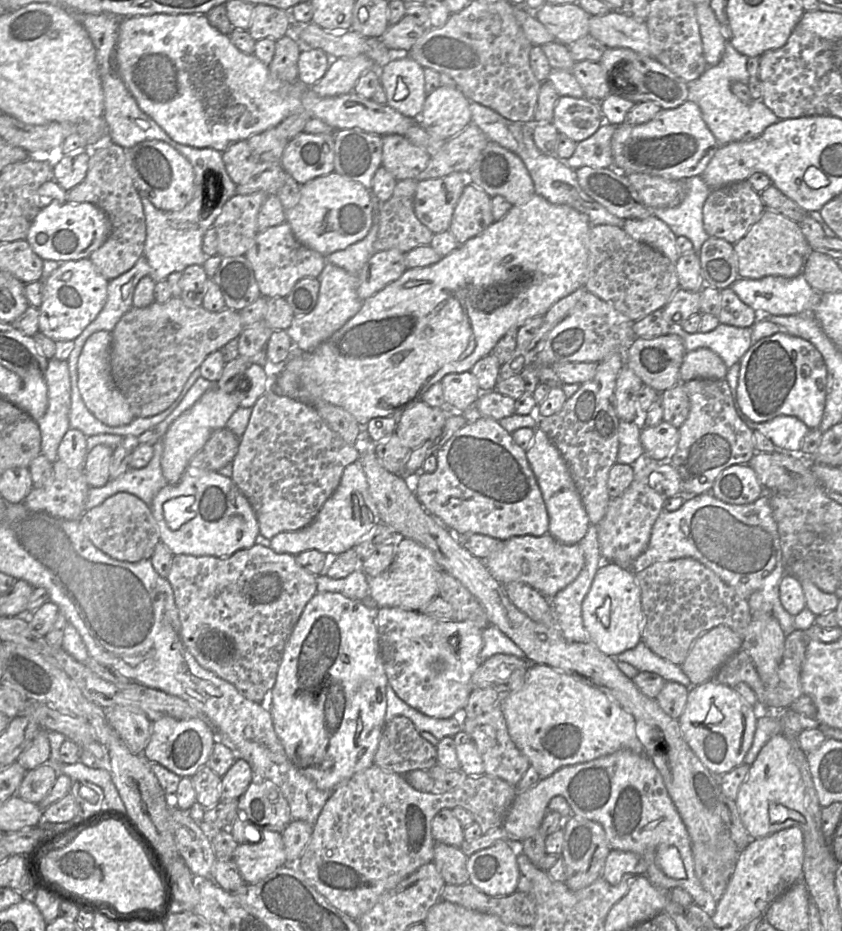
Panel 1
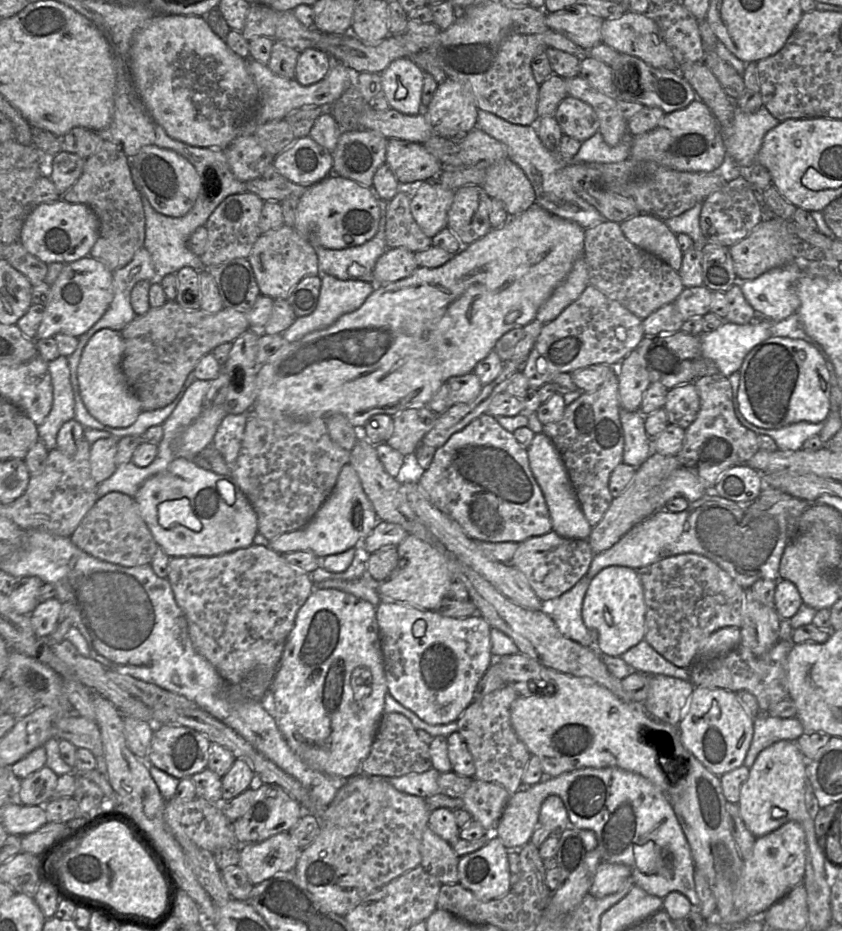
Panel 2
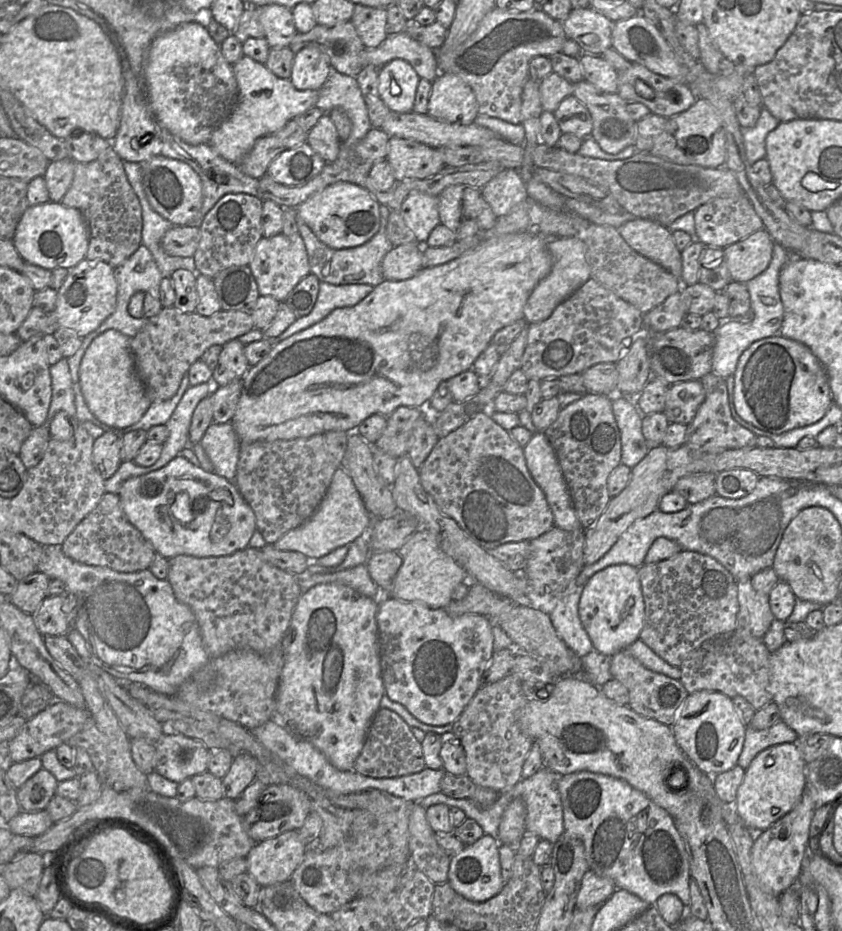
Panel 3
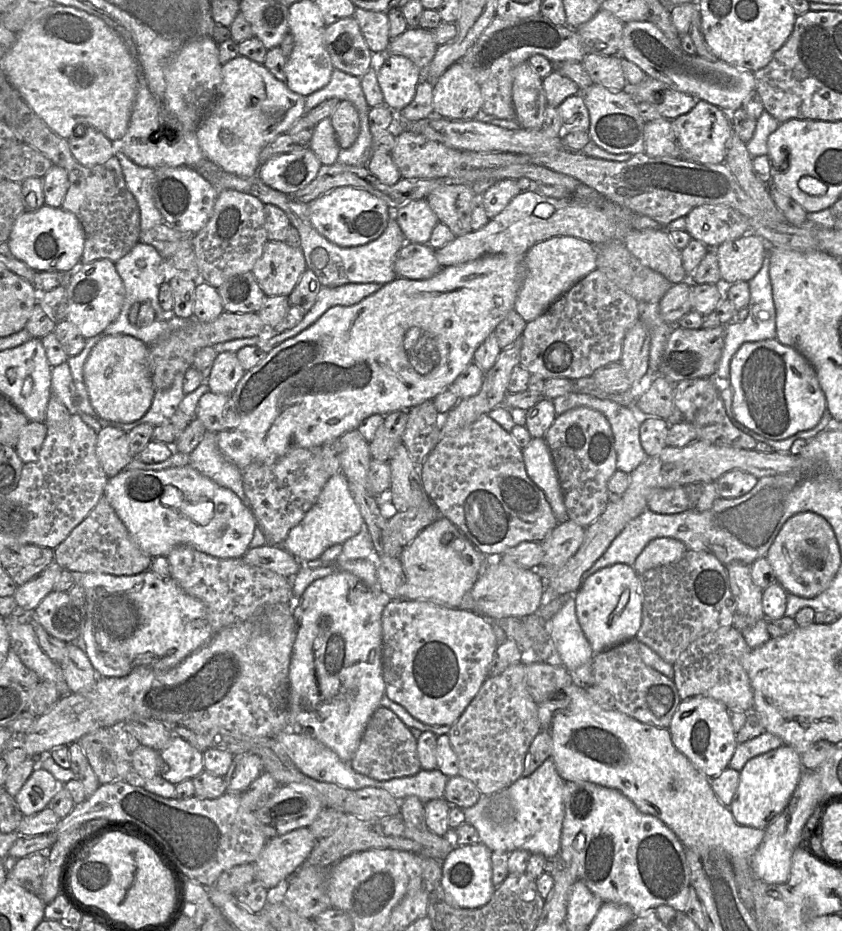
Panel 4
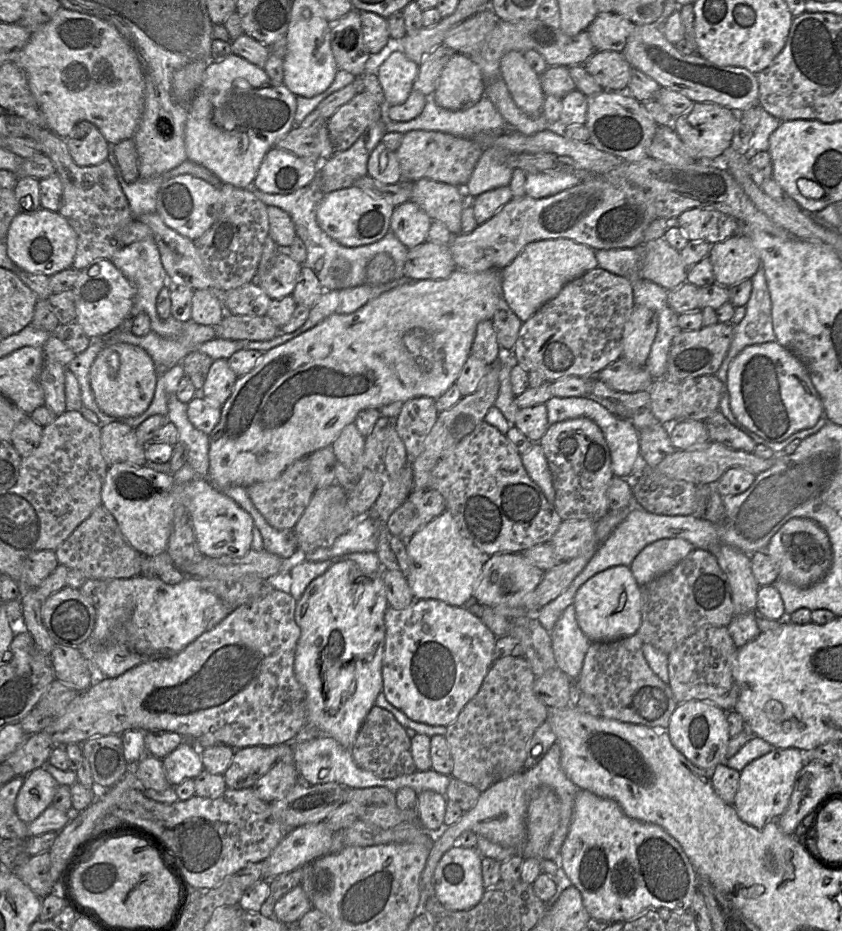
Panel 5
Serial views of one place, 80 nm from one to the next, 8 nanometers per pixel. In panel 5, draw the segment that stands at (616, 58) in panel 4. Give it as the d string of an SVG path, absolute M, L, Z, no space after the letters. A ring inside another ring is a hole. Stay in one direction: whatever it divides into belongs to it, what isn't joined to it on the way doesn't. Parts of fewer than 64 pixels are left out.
M595 52L583 66L603 90L626 92L632 67L622 52Z

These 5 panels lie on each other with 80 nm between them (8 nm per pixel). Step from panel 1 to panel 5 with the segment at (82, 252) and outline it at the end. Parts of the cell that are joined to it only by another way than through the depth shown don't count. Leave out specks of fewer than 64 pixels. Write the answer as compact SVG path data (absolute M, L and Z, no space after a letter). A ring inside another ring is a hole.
M44 208L18 213L5 240L8 257L21 269L52 276L72 267L77 250L77 234L59 212Z

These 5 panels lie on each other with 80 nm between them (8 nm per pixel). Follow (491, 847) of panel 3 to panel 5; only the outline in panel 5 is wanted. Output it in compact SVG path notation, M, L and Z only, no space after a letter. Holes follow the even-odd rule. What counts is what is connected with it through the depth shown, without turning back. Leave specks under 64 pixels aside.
M457 845L442 856L433 875L433 894L444 907L454 911L464 911L470 910L479 903L485 892L482 859L476 848L464 848Z

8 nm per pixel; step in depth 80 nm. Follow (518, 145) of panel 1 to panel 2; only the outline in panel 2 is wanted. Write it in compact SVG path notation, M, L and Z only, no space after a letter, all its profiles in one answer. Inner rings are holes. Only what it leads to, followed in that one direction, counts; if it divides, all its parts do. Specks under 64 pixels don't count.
M479 109L476 127L505 145L507 157L521 167L530 181L537 205L553 215L577 223L584 229L606 221L595 207L574 192L568 177L561 171L564 166L563 161L558 153L552 153L543 146L535 126L514 124Z

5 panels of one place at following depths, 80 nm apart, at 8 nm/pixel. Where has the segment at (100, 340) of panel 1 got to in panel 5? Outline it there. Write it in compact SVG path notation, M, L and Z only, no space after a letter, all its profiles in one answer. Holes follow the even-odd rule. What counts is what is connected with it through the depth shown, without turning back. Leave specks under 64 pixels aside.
M117 343L105 347L90 368L90 386L100 410L112 417L137 417L151 404L157 385L152 358L141 347Z

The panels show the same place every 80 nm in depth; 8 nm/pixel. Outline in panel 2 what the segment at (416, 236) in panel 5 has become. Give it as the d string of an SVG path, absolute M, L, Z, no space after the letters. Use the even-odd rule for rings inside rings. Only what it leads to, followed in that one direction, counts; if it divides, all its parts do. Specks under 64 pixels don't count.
M434 180L418 183L411 190L411 214L423 233L432 238L447 227L454 190L445 189Z

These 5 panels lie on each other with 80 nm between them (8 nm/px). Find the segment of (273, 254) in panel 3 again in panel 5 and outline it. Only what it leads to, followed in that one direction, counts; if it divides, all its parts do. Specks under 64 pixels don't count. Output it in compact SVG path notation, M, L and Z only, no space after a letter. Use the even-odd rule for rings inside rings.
M279 249L268 271L259 276L256 272L255 282L272 300L281 299L293 293L302 265L289 255L287 249Z

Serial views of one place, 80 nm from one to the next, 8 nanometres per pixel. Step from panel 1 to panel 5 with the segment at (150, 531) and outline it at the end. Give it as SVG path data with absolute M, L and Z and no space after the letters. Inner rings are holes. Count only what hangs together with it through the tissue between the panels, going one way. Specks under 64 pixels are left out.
M99 505L55 550L60 565L81 571L87 579L112 580L141 575L143 557L123 536L114 516Z

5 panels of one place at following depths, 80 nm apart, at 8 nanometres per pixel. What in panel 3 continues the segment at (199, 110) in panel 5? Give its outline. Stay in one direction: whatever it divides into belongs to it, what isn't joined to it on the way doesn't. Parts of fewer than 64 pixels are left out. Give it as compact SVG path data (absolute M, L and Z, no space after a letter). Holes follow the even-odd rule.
M243 56L233 64L238 96L231 115L213 132L209 145L228 162L239 165L260 137L274 135L290 120L316 107L318 90L298 90L290 79L277 77L265 64Z

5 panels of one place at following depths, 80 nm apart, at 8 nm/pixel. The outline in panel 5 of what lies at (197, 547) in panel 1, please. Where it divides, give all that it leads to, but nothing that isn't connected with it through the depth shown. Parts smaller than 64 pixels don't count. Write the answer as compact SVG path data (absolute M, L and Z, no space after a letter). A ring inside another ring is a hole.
M117 463L108 467L101 490L101 505L116 519L129 544L144 556L156 556L167 551L168 540L177 508L186 508L201 554L209 558L241 558L251 549L253 519L232 498L214 487L207 478L177 483L171 473L159 473L148 467Z

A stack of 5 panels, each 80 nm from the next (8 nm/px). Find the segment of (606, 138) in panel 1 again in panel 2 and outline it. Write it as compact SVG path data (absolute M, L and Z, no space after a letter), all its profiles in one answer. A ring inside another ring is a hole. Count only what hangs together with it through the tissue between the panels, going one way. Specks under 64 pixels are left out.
M597 131L590 138L581 142L578 152L569 161L571 164L616 163L629 158L630 149L630 134L627 134L616 146L610 146L604 141L602 134Z

